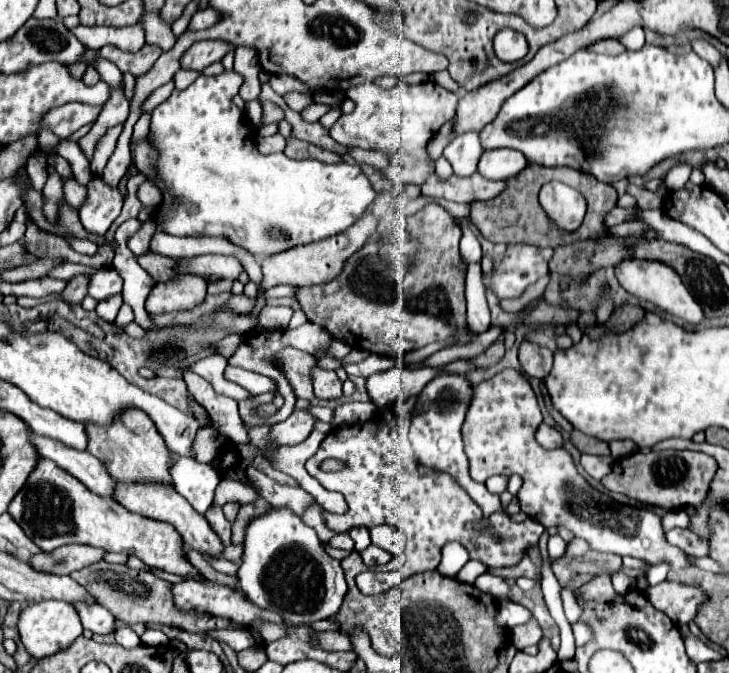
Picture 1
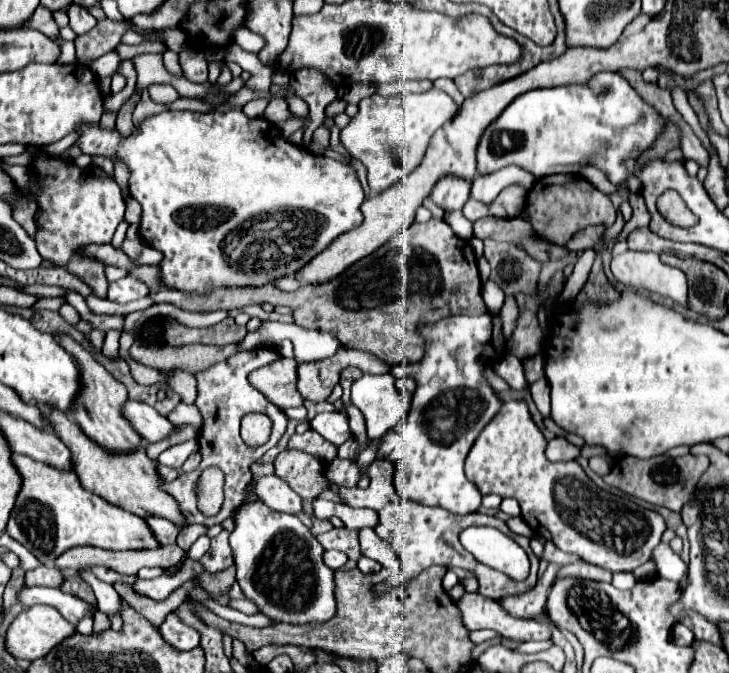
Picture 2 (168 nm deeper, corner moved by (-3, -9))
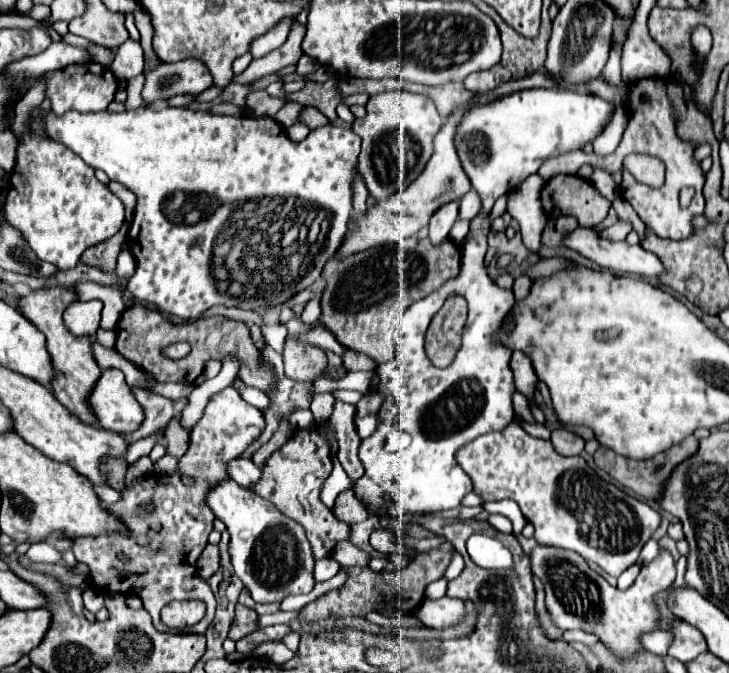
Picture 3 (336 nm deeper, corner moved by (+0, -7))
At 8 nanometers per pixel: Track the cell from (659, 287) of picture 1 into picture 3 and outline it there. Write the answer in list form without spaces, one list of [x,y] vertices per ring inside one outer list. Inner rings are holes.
[[[581,228],[563,242],[567,248],[577,250],[581,256],[593,260],[601,268],[617,270],[617,272],[627,272],[631,276],[641,276],[641,278],[651,278],[659,280],[663,274],[667,274],[665,266],[661,260],[643,250],[639,244],[629,246],[625,242],[607,242],[597,238],[597,230],[593,228]]]

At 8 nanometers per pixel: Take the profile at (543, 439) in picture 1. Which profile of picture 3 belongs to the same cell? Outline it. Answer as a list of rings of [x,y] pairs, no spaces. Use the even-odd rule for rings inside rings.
[[[557,428],[551,432],[551,444],[563,456],[577,456],[583,452],[585,440],[573,432],[567,432],[565,428]]]

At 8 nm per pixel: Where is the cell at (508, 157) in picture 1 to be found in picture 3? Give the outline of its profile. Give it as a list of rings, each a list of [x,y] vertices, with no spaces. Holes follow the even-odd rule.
[[[469,190],[461,200],[459,200],[459,216],[465,220],[475,218],[475,214],[481,212],[481,200],[475,190]]]

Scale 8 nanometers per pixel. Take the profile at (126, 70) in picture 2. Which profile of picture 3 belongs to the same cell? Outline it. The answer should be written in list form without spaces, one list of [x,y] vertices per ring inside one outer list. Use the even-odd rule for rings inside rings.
[[[127,40],[117,48],[111,72],[117,80],[131,80],[143,72],[143,48],[139,42]]]

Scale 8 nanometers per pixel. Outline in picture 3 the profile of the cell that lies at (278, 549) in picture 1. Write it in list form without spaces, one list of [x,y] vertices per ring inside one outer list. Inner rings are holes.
[[[233,480],[211,488],[207,504],[211,504],[215,516],[229,530],[229,554],[235,574],[255,602],[281,602],[289,594],[309,594],[313,590],[315,558],[303,526],[279,512],[269,500],[257,496],[253,490],[241,488]]]

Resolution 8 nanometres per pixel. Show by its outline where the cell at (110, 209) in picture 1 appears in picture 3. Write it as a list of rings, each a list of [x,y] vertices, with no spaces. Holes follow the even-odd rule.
[[[29,132],[19,140],[17,164],[5,200],[5,220],[23,232],[23,238],[41,260],[51,262],[59,270],[69,270],[89,246],[109,240],[121,228],[125,208],[95,178],[93,168],[67,146]]]

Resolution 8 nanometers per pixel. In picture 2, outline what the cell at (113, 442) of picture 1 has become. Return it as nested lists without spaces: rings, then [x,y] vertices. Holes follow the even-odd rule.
[[[58,334],[58,342],[66,352],[70,352],[74,356],[74,360],[80,366],[82,388],[72,404],[72,418],[78,422],[78,426],[84,430],[84,434],[88,438],[92,438],[96,444],[100,444],[108,450],[116,450],[116,452],[128,452],[128,450],[136,450],[138,446],[142,446],[144,440],[132,430],[128,420],[122,418],[122,408],[124,408],[124,402],[128,400],[126,386],[120,384],[100,362],[96,362],[92,358],[92,354],[88,350],[84,350],[82,344],[78,344],[72,336]]]

